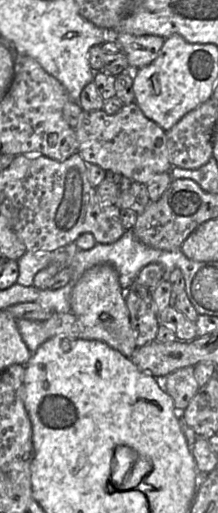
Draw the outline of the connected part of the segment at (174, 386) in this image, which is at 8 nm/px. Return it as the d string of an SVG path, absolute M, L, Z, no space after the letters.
M192 366L178 369L162 379L163 390L169 394L177 409L184 410L199 389Z

